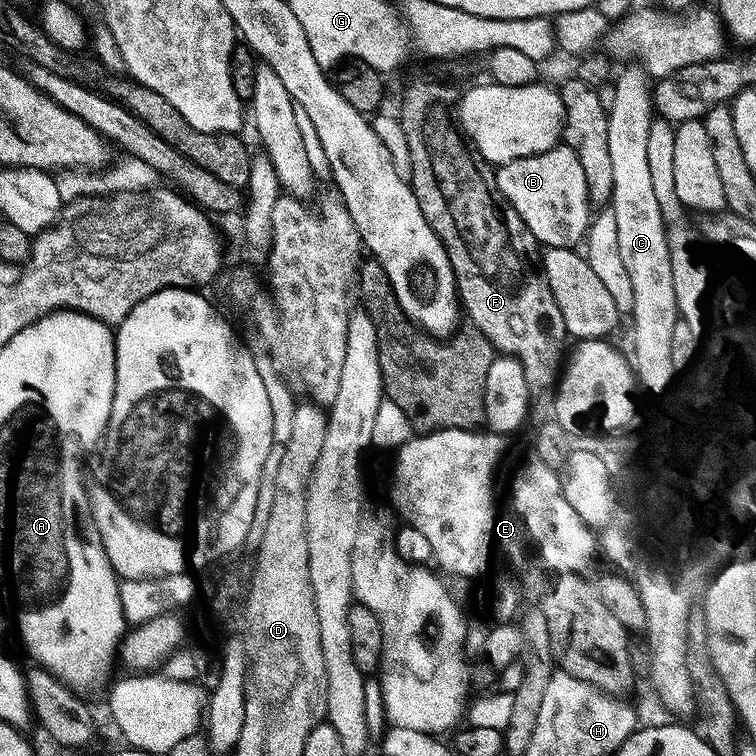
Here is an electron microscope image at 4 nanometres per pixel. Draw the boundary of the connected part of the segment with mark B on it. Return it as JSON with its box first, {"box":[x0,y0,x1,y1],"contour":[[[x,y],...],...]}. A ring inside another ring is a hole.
{"box":[494,142,590,248],"contour":[[[560,142],[555,148],[545,152],[530,154],[524,158],[514,158],[510,162],[499,165],[494,175],[496,189],[502,193],[504,201],[515,210],[518,218],[522,218],[522,222],[526,222],[530,234],[534,234],[534,238],[540,241],[541,245],[550,248],[572,248],[579,240],[581,243],[585,239],[590,223],[586,176],[582,174],[582,166],[578,163],[578,154],[574,154],[574,150],[570,150],[567,144]]]}

